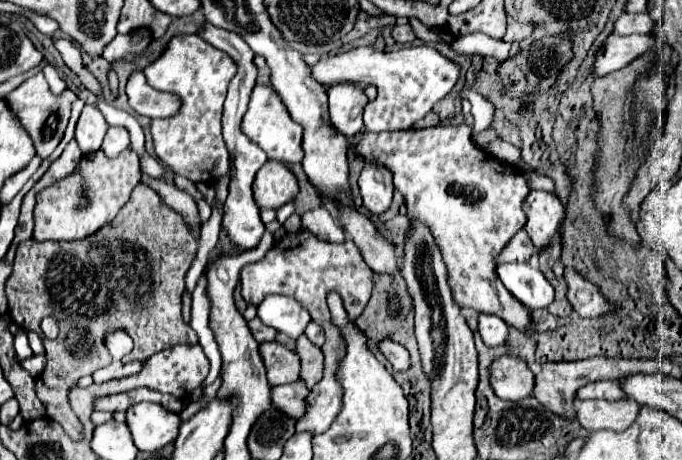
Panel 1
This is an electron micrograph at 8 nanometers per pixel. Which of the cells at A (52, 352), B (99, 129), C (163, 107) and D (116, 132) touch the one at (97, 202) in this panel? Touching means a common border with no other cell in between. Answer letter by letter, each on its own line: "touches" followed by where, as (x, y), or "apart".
A: touches (96, 230)
B: touches (92, 151)
C: apart
D: touches (113, 157)

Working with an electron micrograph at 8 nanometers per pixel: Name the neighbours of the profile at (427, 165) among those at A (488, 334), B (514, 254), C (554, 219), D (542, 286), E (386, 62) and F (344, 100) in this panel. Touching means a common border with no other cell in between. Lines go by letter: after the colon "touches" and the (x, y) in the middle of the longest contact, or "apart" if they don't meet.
A: touches (498, 317)
B: touches (508, 243)
C: touches (524, 210)
D: touches (510, 291)
E: touches (387, 130)
F: touches (355, 135)

